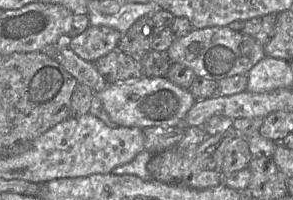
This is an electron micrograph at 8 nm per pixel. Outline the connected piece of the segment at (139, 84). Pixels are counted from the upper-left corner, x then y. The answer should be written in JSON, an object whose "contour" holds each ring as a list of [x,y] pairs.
{"contour":[[[142,76],[121,83],[107,83],[102,91],[95,94],[100,98],[109,117],[118,126],[141,129],[180,125],[196,101],[189,90],[175,85],[166,77]]]}

